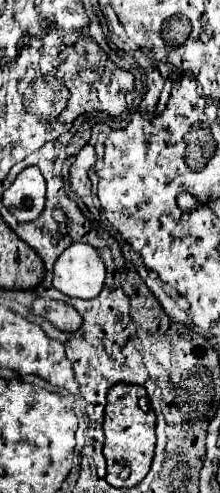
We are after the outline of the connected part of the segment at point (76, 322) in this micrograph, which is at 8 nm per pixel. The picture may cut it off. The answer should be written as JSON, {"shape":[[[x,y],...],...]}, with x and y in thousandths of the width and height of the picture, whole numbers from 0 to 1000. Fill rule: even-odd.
{"shape":[[[164,604],[145,617],[145,633],[200,641],[236,661],[273,665],[282,673],[336,673],[373,661],[373,641],[318,617],[227,604]]]}

